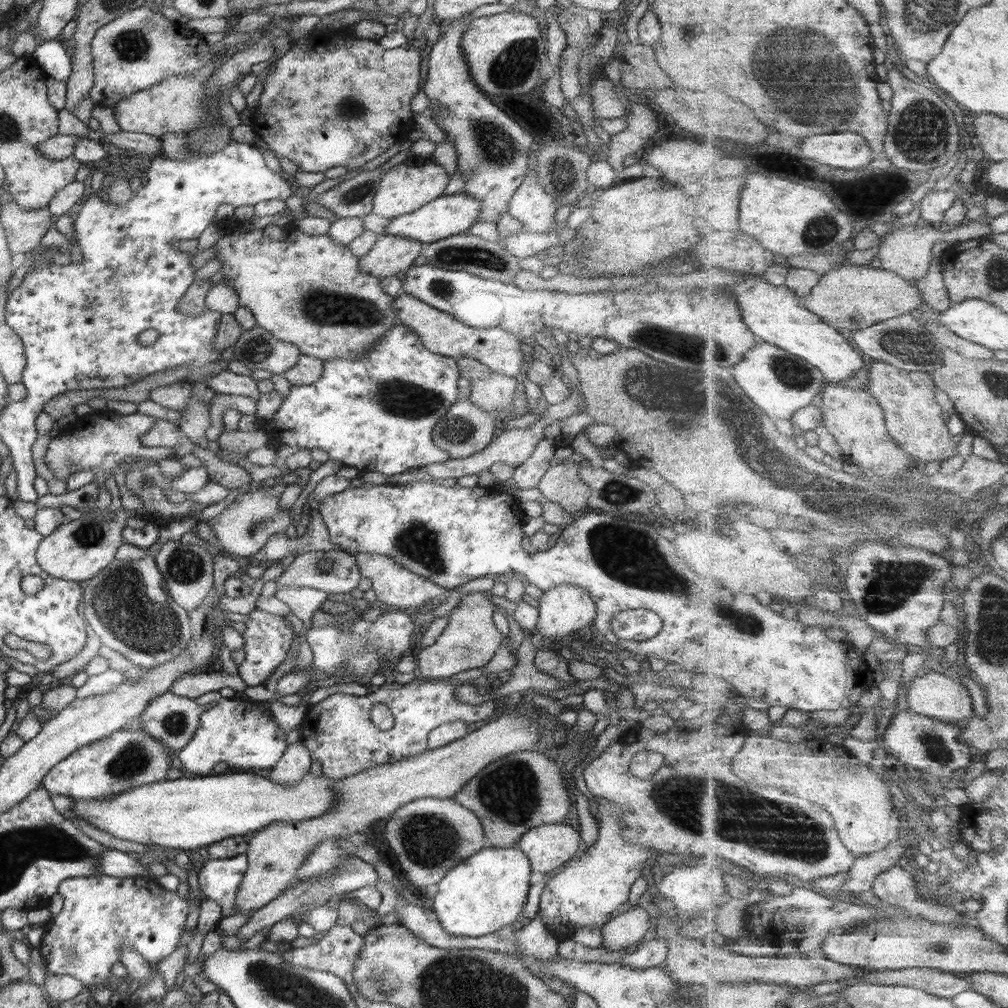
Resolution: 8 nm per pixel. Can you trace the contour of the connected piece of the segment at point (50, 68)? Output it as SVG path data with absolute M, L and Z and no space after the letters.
M61 39L39 41L31 56L49 79L63 82L67 80L67 75L71 72L71 60Z

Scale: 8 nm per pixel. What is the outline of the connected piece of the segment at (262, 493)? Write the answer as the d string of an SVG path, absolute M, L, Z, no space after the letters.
M268 483L263 486L260 484L260 488L253 493L243 492L239 503L232 502L215 518L204 522L211 527L223 551L237 556L251 556L265 546L269 537L277 532L284 532L287 524L291 523L289 509L286 511L280 509L277 506L279 496L266 494L267 487Z

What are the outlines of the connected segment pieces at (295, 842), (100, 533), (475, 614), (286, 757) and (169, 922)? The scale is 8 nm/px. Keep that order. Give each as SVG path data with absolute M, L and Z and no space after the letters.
M510 712L439 748L420 755L380 764L336 780L330 790L334 801L323 816L303 822L273 822L260 828L247 842L247 866L235 897L236 913L256 911L281 894L296 877L296 870L328 838L360 834L371 822L389 817L402 804L418 798L451 799L484 766L501 757L531 750L537 742L539 726L527 716Z
M121 507L110 521L103 521L99 513L84 512L78 519L63 523L49 536L42 537L35 552L37 566L62 582L83 584L89 581L113 561L117 548L122 544L121 532L125 528L125 520L134 515L134 511Z
M474 587L456 589L461 591L461 596L457 606L449 612L449 622L432 645L418 651L417 668L422 679L449 679L465 670L485 666L503 642L504 637L493 625L493 604L486 594Z
M291 743L283 751L275 766L270 770L268 779L275 784L293 786L309 770L311 758L304 746Z
M91 875L62 880L56 893L63 899L62 909L45 924L38 949L45 961L45 969L55 976L69 975L80 980L86 987L107 985L113 979L109 973L112 964L118 962L118 950L123 945L134 948L145 961L154 967L159 960L171 953L184 930L187 914L185 901L174 892L159 886L149 877L123 877Z

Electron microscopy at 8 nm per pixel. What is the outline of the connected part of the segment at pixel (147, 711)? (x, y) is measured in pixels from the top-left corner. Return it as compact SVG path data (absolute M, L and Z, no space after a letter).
M163 692L149 701L149 704L140 714L140 726L146 734L159 740L161 744L167 746L169 751L180 751L195 734L199 726L199 715L203 709L190 698L175 696L174 694Z

